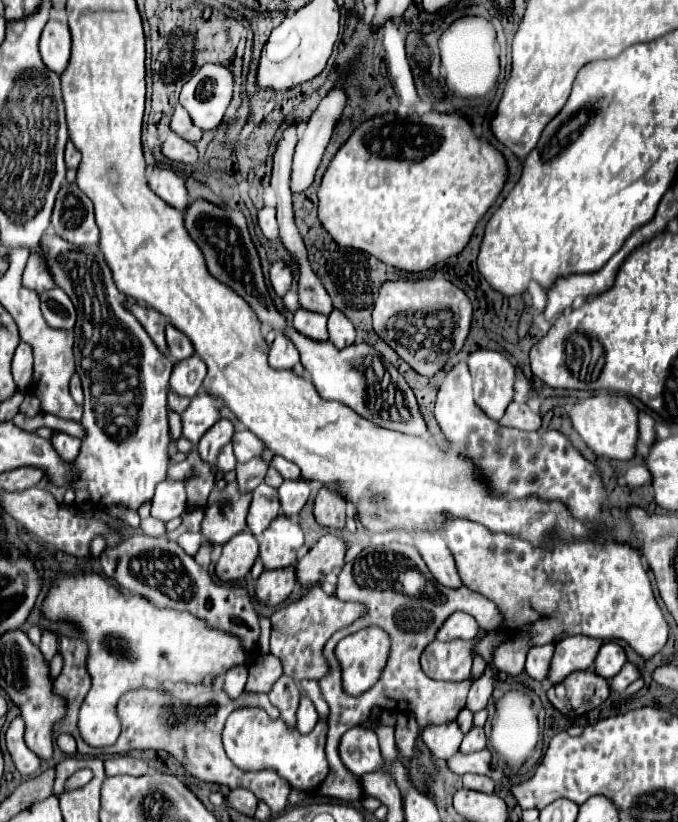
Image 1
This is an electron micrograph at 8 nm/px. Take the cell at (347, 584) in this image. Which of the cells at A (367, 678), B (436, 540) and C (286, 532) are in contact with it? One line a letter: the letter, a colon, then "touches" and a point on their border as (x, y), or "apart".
A: touches (383, 668)
B: touches (434, 577)
C: apart

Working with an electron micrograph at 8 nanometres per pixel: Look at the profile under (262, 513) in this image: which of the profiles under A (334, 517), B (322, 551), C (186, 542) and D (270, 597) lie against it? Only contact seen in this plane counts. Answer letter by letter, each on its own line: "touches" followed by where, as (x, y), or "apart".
A: apart
B: apart
C: apart
D: apart

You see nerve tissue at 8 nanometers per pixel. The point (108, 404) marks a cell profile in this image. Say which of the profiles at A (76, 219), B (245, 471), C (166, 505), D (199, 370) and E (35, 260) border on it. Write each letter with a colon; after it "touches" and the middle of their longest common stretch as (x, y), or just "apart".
A: touches (71, 242)
B: apart
C: touches (155, 489)
D: touches (169, 377)
E: touches (47, 265)

